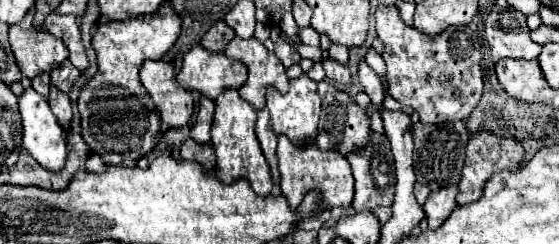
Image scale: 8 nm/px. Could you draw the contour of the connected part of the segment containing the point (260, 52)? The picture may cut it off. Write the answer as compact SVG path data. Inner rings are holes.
M234 38L224 54L228 58L236 58L248 66L248 78L240 86L240 96L248 100L256 110L264 108L266 86L278 88L278 92L286 92L288 76L282 62L276 58L274 52L268 52L258 38Z

